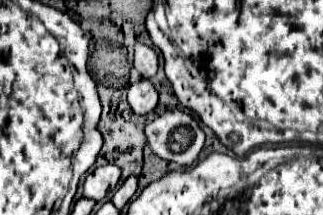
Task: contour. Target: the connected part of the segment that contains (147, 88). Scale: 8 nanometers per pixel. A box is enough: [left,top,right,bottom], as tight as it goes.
[128,79,158,115]

